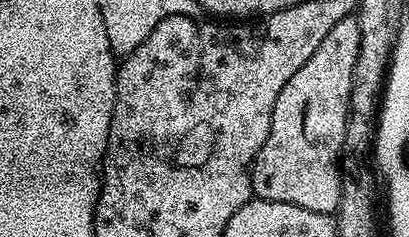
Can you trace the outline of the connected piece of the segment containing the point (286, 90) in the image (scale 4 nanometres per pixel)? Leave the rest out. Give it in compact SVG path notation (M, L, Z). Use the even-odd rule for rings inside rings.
M356 17L339 20L327 32L315 56L283 84L271 116L271 132L253 162L253 194L263 200L295 204L311 212L333 214L341 205L341 145L347 132L351 82L361 33Z

